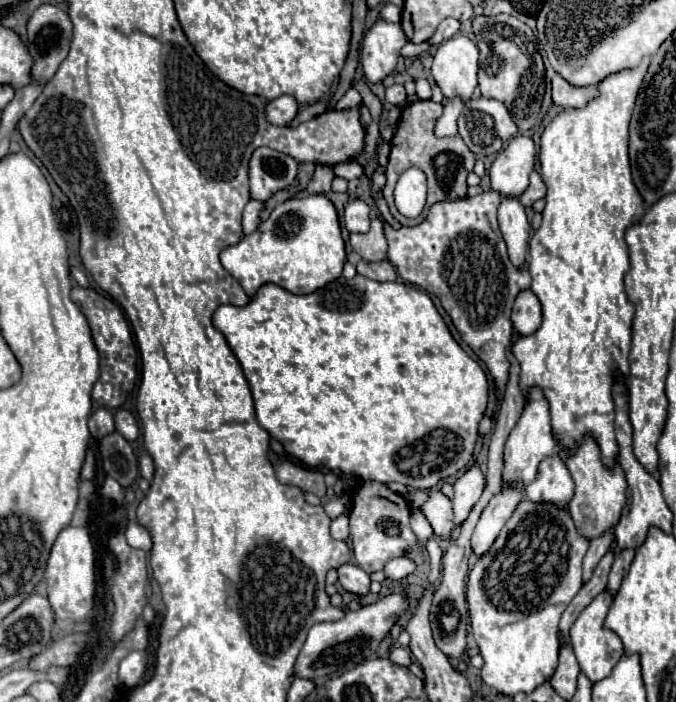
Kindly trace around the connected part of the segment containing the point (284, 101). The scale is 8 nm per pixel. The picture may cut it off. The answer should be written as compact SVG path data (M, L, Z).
M282 95L266 105L266 117L274 125L288 125L298 115L298 101L290 95Z

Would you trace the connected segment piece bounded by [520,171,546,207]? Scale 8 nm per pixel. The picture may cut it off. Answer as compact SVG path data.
M532 171L532 175L530 175L530 185L528 185L528 189L522 193L520 201L522 201L524 207L532 207L532 205L534 205L538 199L542 199L544 195L546 195L546 185L544 185L540 173L538 173L538 171Z

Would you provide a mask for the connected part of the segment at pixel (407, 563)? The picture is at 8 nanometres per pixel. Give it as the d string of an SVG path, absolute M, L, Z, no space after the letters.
M408 557L392 559L392 561L388 561L386 567L384 567L386 577L388 577L388 579L394 579L394 581L400 581L400 579L404 579L406 575L410 575L410 573L414 573L414 571L416 571L416 563L414 563L412 559L408 559Z

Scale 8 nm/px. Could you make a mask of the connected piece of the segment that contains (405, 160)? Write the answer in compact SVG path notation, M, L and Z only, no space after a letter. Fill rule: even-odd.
M418 101L418 103L410 103L402 115L400 115L400 121L398 121L398 129L390 141L390 161L388 161L388 167L386 167L386 187L384 187L384 199L390 207L390 213L392 217L406 225L406 227L414 227L414 225L420 225L424 219L426 219L426 213L428 209L438 203L438 201L456 201L456 199L462 199L466 197L466 177L468 173L472 171L474 167L474 161L476 161L476 155L464 145L462 137L446 137L446 139L438 139L434 135L434 125L436 125L436 119L442 115L442 105L440 103L434 103L434 101ZM410 167L418 167L420 171L424 171L426 179L428 179L428 201L426 201L426 207L422 211L420 217L416 219L406 219L398 213L398 209L394 207L394 197L392 197L392 191L394 191L394 185L400 177L400 173L404 173L406 169Z

